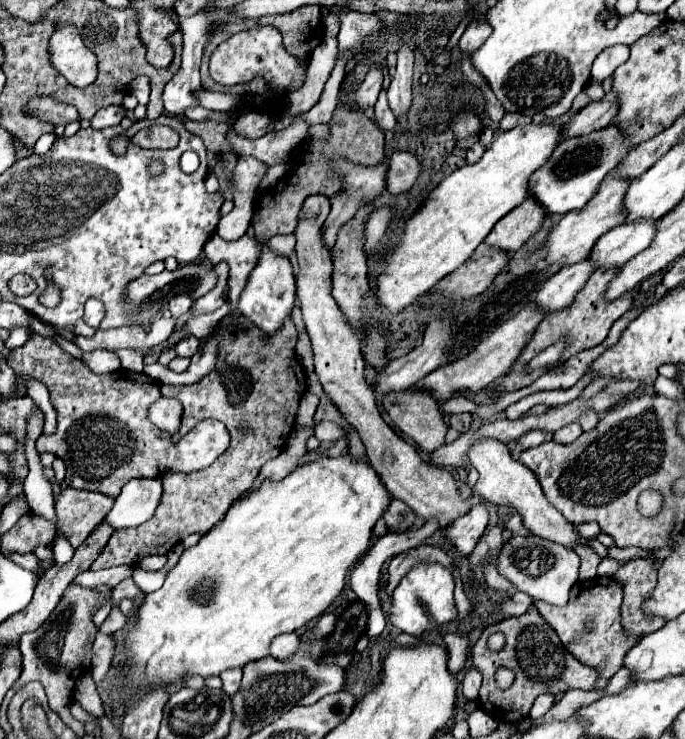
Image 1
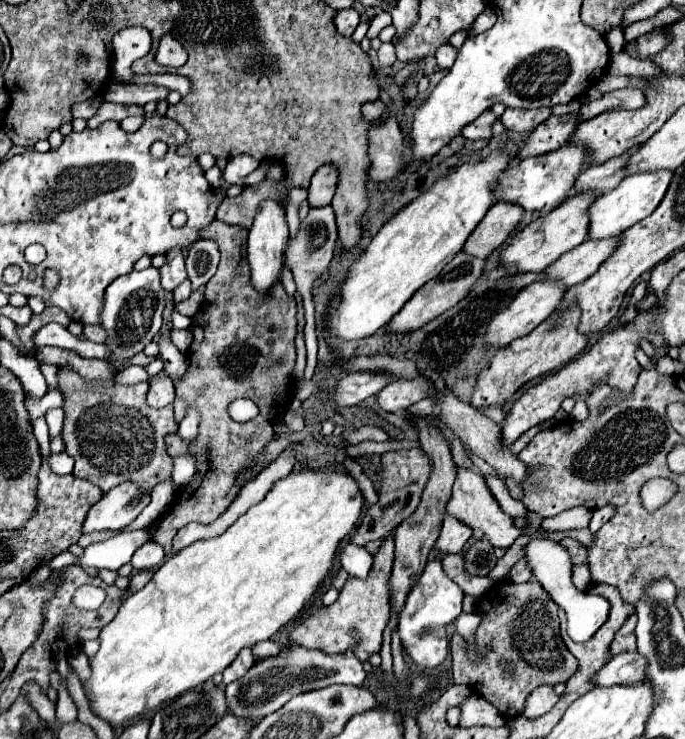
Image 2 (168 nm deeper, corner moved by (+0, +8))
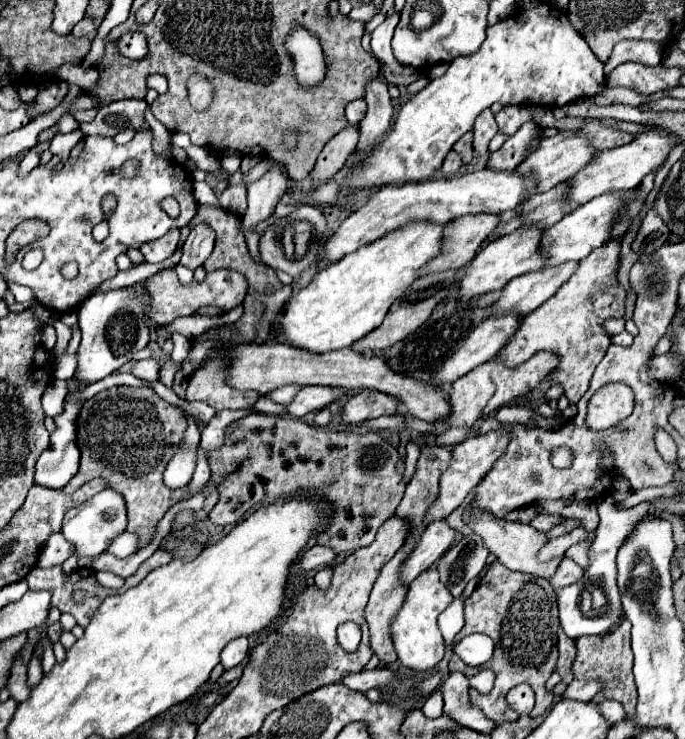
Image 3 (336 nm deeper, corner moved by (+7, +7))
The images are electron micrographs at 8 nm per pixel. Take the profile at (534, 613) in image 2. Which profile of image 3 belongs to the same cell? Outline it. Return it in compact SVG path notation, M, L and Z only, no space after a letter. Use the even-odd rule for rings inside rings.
M494 561L492 567L488 569L488 573L482 577L480 585L466 599L464 617L466 617L466 625L455 636L454 644L459 643L462 637L466 637L470 633L490 635L496 643L492 659L480 667L468 667L466 663L462 663L462 659L456 653L450 655L450 673L462 672L466 677L472 677L482 669L492 669L496 673L494 689L488 695L482 695L476 689L470 688L472 703L478 705L484 711L484 715L488 719L492 719L494 723L518 719L518 713L508 709L506 693L520 683L528 683L536 693L536 705L534 705L530 717L542 715L554 701L554 695L544 689L544 683L556 671L556 661L558 661L556 631L558 631L560 623L558 623L556 593L552 593L550 581L528 575L528 573L510 571L504 565L500 565L498 561ZM506 609L508 609L508 617L506 617Z

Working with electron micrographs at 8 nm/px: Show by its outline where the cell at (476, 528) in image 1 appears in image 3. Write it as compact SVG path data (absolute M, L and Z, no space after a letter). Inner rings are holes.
M444 519L430 523L402 567L402 581L408 585L416 575L420 575L420 571L432 567L452 547L456 533L458 531L454 531Z

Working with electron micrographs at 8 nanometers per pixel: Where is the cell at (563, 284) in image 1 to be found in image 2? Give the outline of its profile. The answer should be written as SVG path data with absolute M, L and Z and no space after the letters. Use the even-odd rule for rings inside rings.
M545 278L545 280L537 280L533 284L529 284L527 288L523 288L515 298L513 302L501 310L499 314L495 314L495 318L491 320L491 324L487 326L487 334L485 334L485 344L489 348L505 348L509 346L513 340L517 338L523 338L527 336L533 328L537 328L543 320L547 320L553 310L557 308L557 304L561 302L563 294L565 294L565 286L557 280L551 280L551 278Z

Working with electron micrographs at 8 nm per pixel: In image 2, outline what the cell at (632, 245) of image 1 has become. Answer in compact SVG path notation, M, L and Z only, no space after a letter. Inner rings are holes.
M619 236L605 238L605 240L587 240L587 242L579 244L575 250L563 254L563 258L559 258L559 262L555 262L555 266L549 266L543 272L543 276L559 278L559 282L563 282L563 286L571 288L571 286L583 282L585 278L589 278L591 274L595 274L597 268L611 256L611 252L615 250L617 244L619 244Z

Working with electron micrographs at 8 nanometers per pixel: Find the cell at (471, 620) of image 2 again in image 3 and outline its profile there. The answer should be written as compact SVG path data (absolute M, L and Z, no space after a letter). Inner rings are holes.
M479 577L472 579L468 585L466 585L462 595L455 598L454 601L452 601L452 605L450 605L450 607L448 607L448 609L438 617L438 627L445 643L449 646L453 646L454 637L462 627L464 627L464 603L472 594L479 582Z

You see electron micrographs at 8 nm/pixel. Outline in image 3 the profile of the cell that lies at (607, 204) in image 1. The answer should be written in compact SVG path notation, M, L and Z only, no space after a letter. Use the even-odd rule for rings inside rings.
M536 225L532 227L520 227L500 239L490 241L474 259L472 263L466 267L466 275L460 283L460 299L470 299L470 297L478 297L496 289L502 289L510 279L530 273L530 271L538 271L546 265L546 257L542 255L542 235L546 233L546 229L540 229Z

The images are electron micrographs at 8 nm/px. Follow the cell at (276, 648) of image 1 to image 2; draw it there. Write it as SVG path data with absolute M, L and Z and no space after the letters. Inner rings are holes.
M265 640L265 642L259 642L255 648L253 648L253 658L255 662L259 658L267 658L267 656L277 656L281 652L281 644L273 642L273 640Z

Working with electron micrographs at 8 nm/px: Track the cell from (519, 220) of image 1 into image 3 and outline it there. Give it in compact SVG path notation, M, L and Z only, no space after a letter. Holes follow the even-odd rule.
M464 215L448 223L448 231L444 231L444 247L442 253L420 271L420 275L446 271L446 269L460 269L468 265L488 235L496 229L498 215Z

